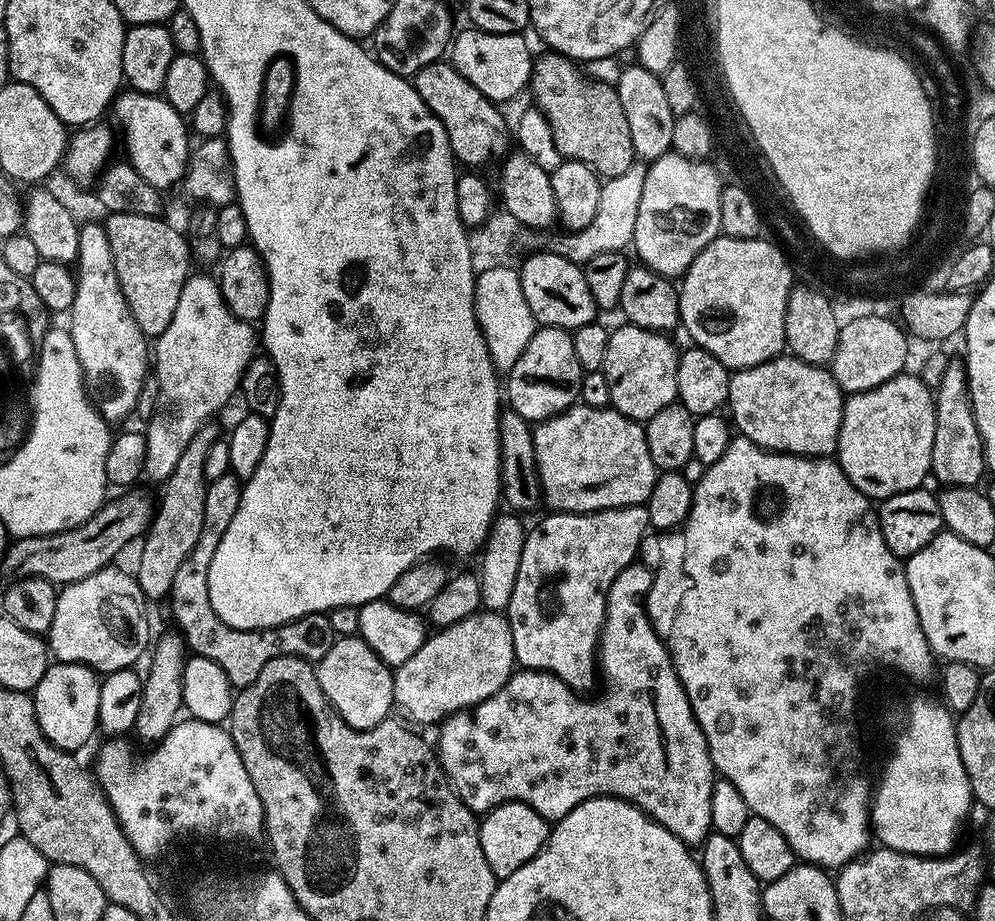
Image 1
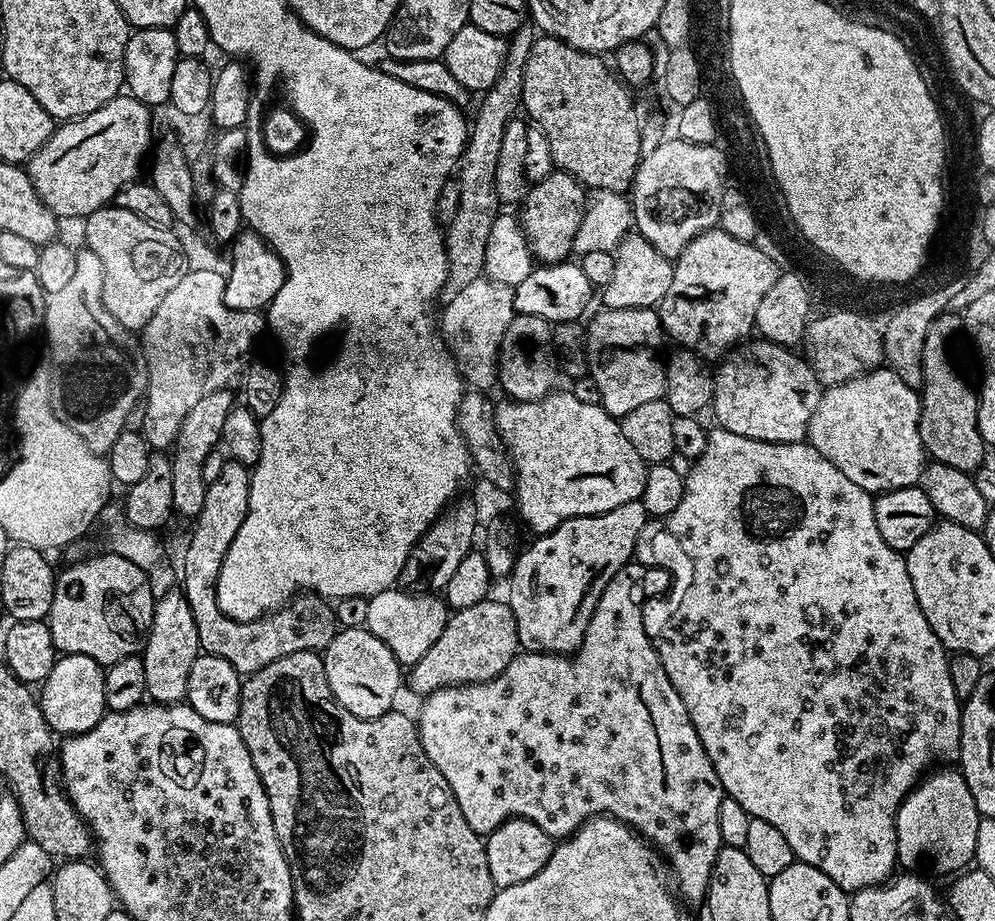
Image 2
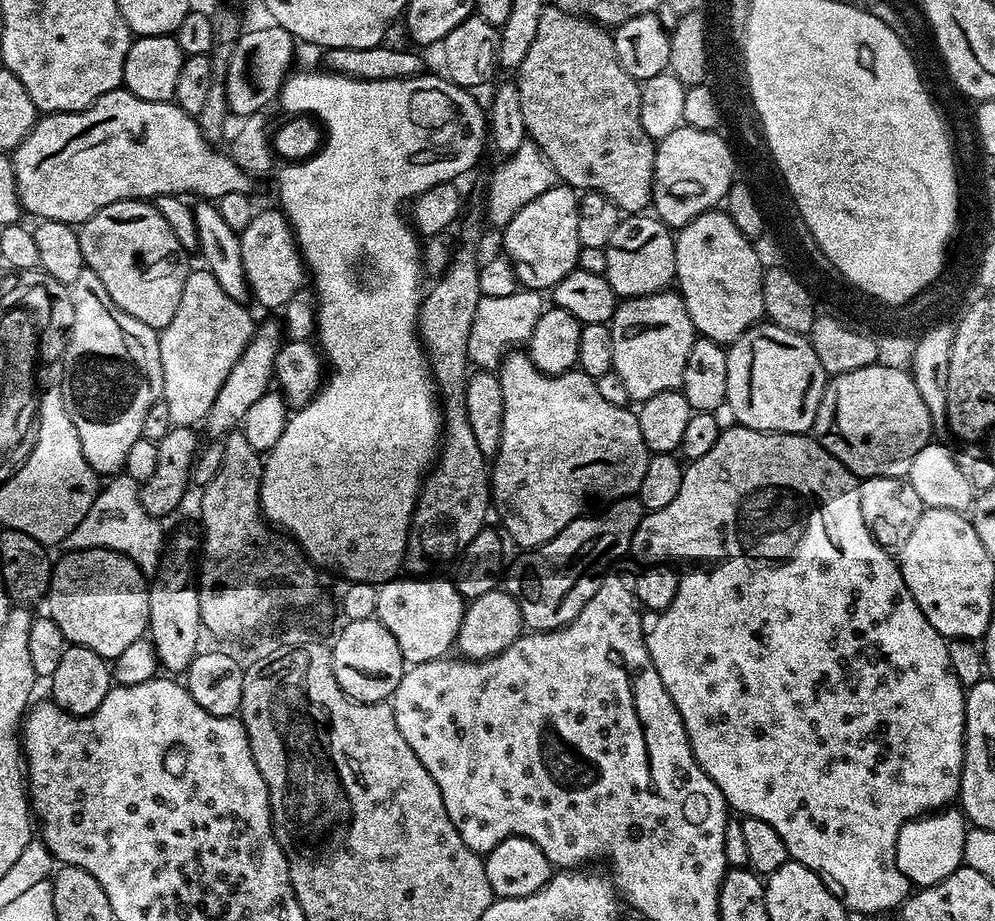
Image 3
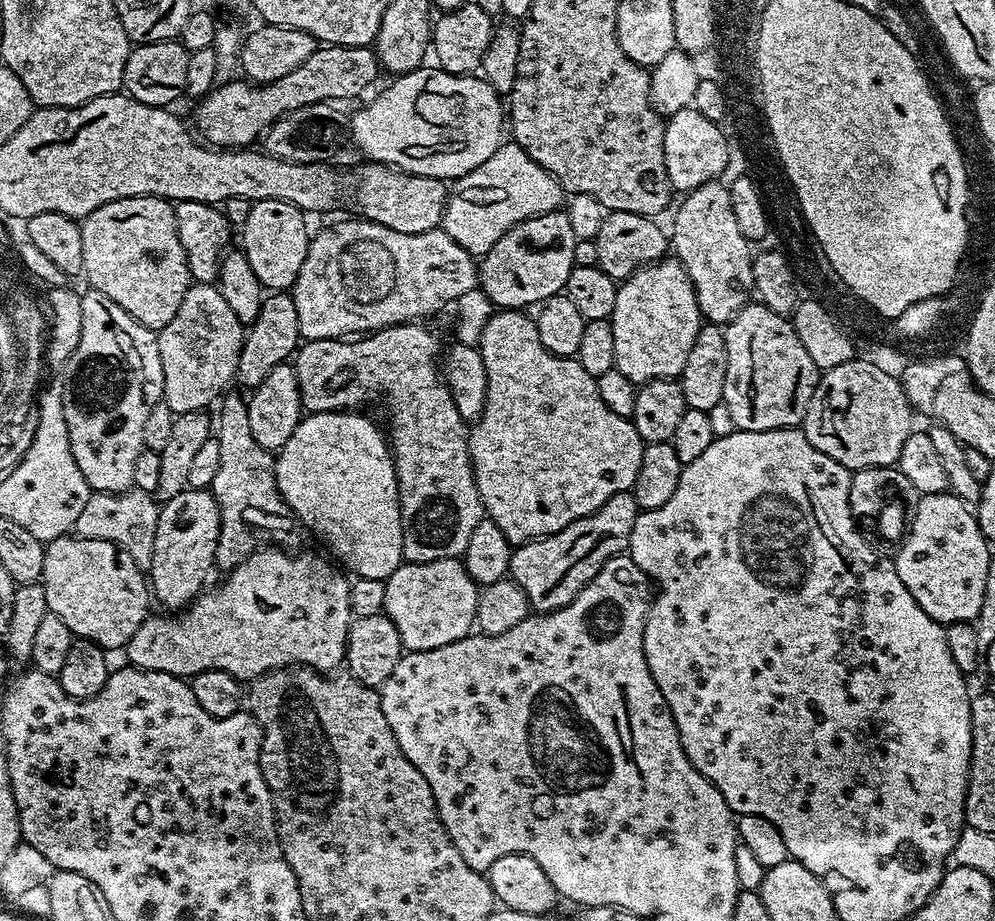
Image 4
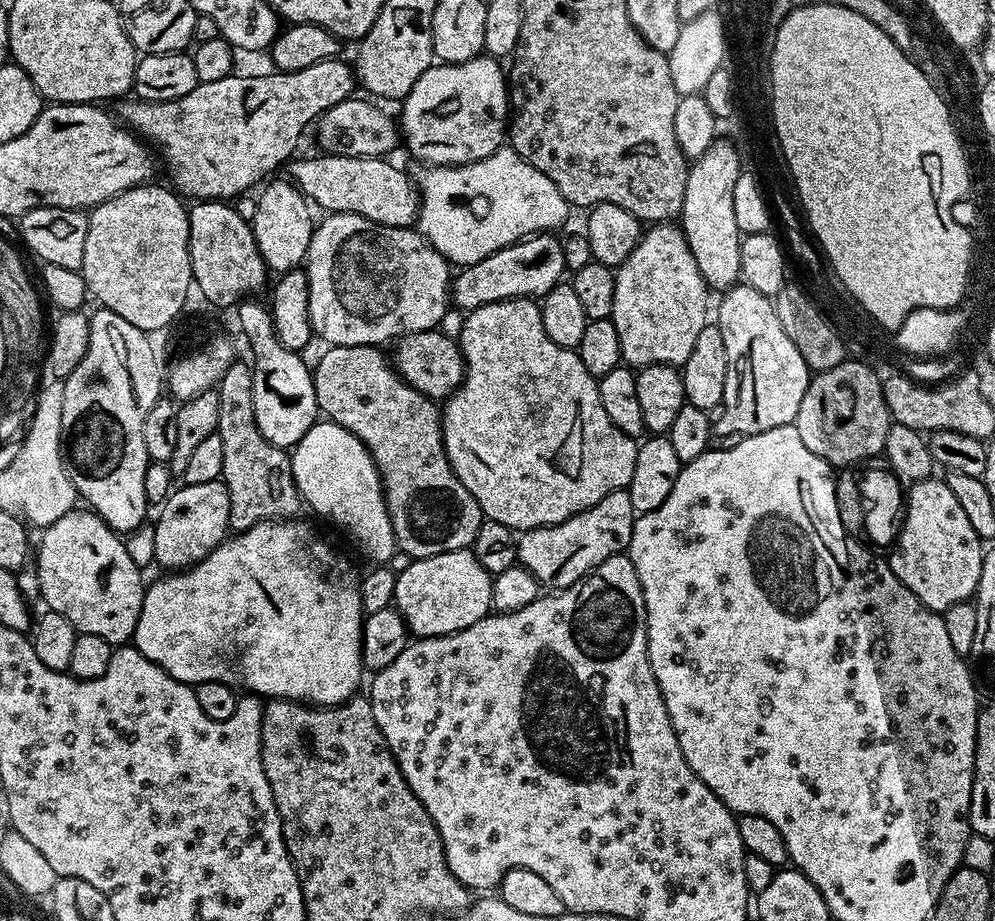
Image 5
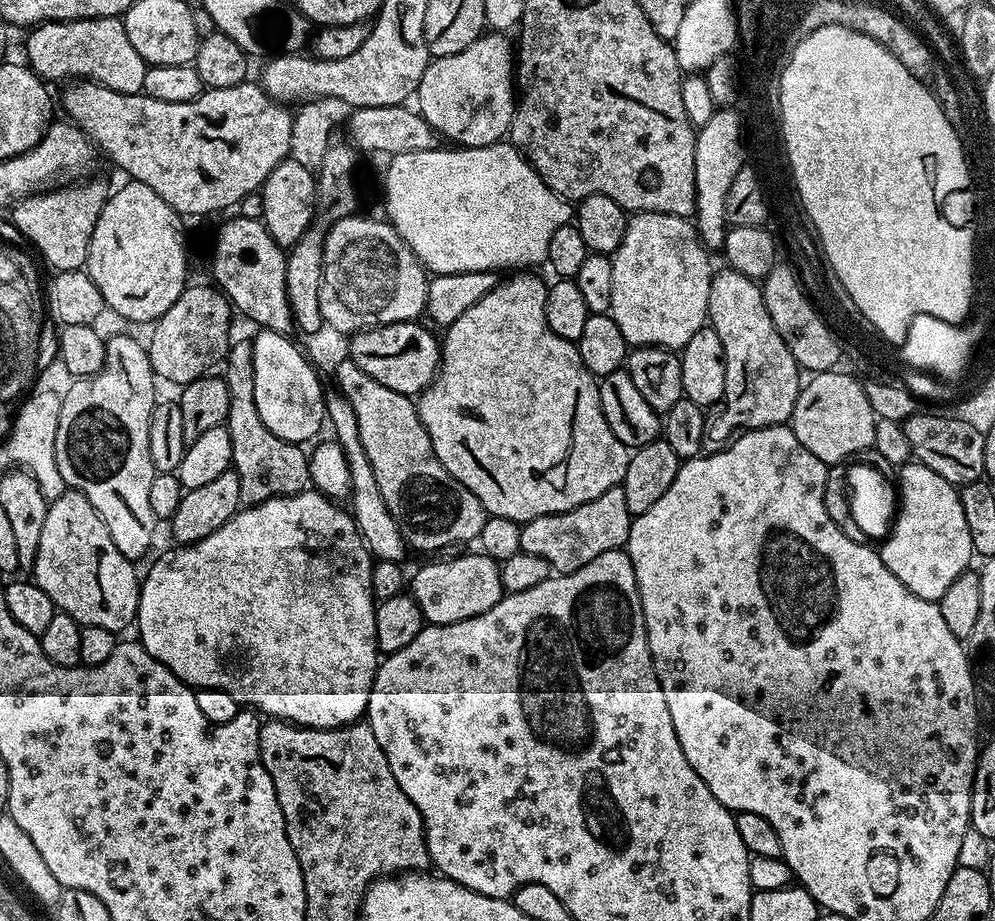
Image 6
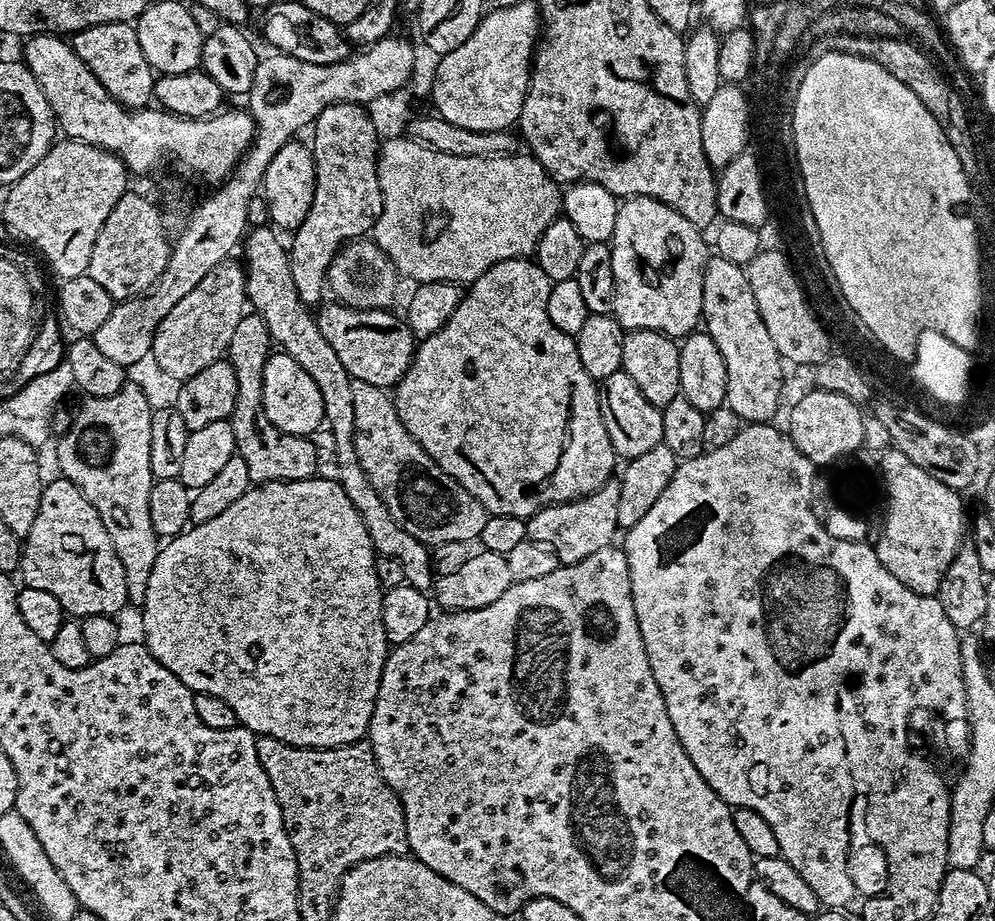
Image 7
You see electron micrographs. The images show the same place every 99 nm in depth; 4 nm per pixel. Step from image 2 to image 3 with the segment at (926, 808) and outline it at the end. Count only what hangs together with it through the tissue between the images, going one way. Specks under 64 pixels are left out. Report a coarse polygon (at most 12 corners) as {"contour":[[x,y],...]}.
{"contour":[[959,807],[908,820],[896,865],[917,889],[964,864]]}

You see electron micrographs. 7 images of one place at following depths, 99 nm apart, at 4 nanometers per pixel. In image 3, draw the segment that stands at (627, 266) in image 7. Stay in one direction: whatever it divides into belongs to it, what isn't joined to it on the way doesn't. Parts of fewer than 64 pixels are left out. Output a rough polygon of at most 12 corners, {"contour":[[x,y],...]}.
{"contour":[[679,291],[621,299],[612,371],[629,401],[683,389],[698,333]]}

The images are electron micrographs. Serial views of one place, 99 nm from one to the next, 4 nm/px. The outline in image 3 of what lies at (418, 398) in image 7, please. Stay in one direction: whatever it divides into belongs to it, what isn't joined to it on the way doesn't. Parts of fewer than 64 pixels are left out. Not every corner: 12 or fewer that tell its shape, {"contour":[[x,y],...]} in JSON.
{"contour":[[500,361],[490,500],[517,549],[639,493],[636,412]]}

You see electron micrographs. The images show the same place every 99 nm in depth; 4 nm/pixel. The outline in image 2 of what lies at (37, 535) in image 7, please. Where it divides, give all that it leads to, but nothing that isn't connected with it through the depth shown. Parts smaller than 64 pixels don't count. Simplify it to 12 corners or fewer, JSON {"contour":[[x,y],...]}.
{"contour":[[111,550],[56,577],[57,653],[144,647],[148,573]]}

